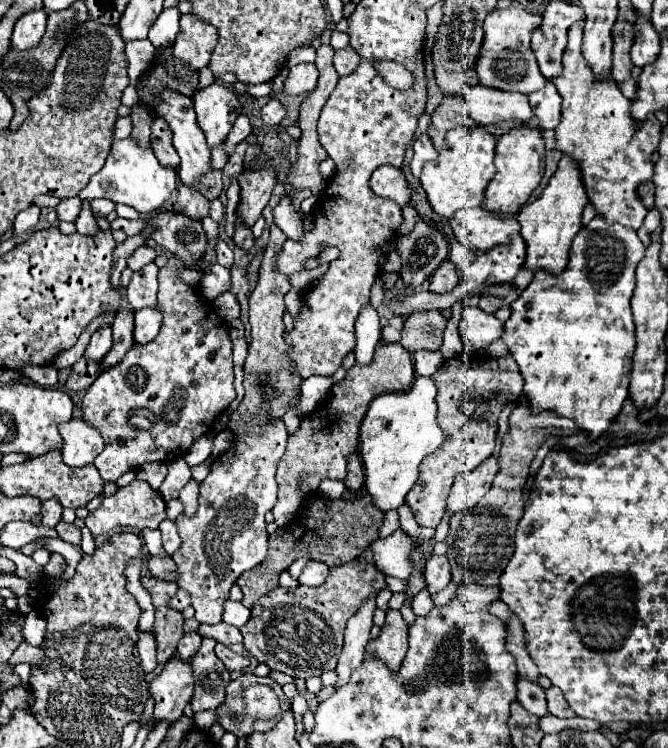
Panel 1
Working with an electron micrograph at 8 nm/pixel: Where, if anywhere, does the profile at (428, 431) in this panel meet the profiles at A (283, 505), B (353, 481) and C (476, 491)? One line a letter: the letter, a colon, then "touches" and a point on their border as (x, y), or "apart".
A: touches (368, 409)
B: touches (363, 469)
C: apart

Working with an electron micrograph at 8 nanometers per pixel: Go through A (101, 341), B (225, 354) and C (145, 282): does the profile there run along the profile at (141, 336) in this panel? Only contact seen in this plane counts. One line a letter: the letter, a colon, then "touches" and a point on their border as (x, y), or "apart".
A: apart
B: touches (160, 327)
C: touches (145, 307)

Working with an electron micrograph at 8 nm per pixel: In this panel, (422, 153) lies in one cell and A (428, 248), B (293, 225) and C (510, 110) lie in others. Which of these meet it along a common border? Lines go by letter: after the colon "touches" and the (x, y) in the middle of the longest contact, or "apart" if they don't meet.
A: apart
B: apart
C: apart

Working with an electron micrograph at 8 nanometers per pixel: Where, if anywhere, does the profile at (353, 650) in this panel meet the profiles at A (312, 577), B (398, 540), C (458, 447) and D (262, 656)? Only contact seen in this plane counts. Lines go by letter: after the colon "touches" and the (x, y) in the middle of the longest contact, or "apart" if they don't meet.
A: apart
B: apart
C: apart
D: touches (345, 628)

